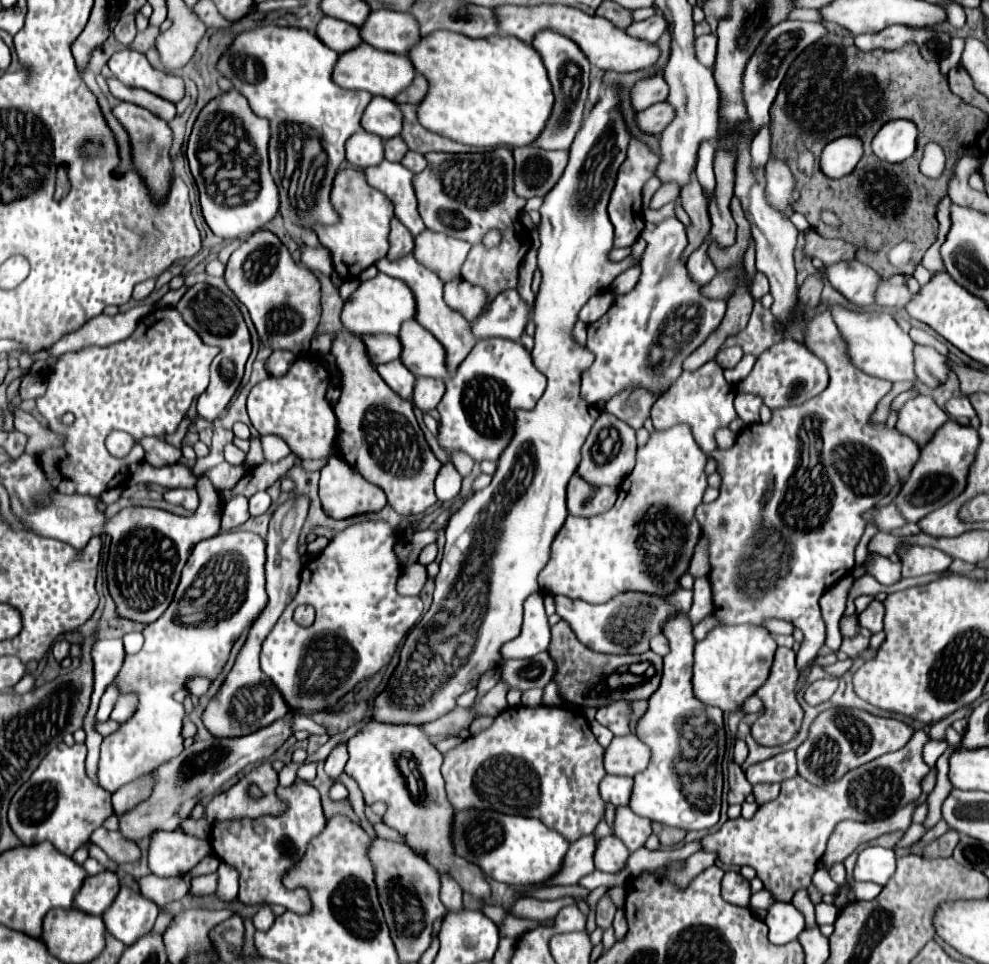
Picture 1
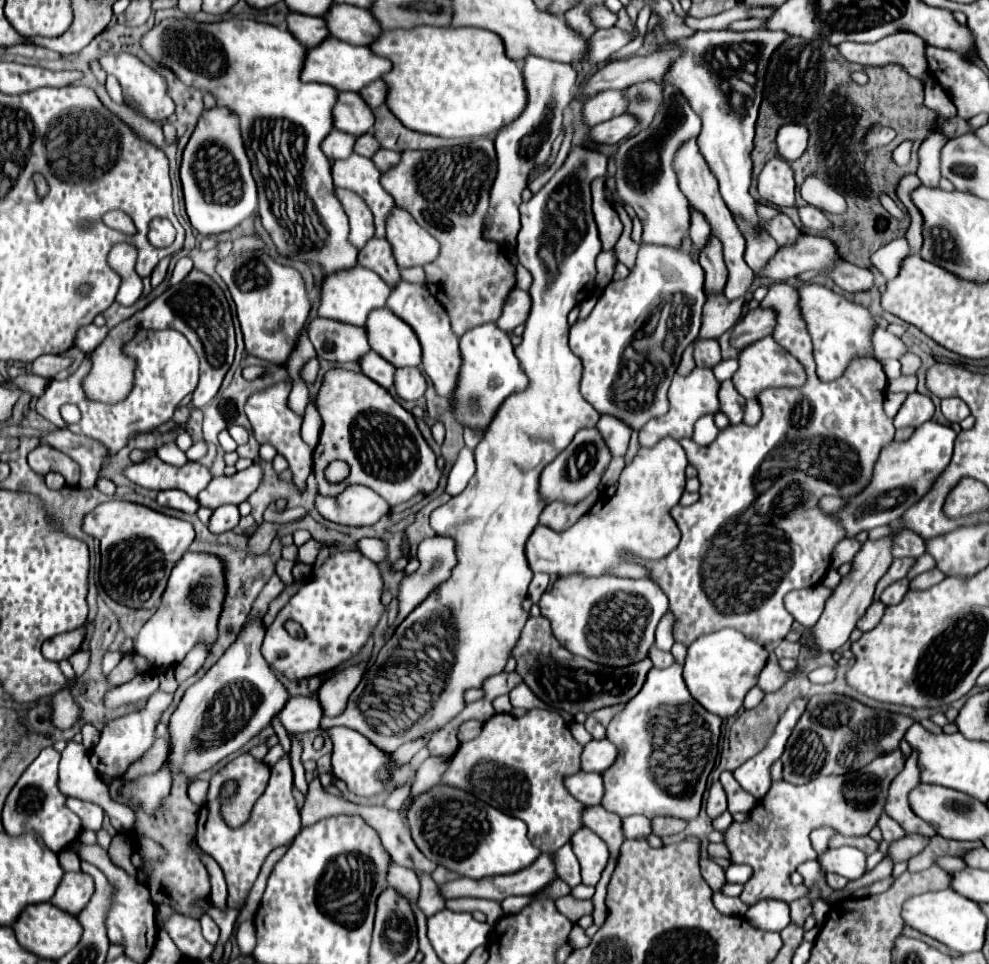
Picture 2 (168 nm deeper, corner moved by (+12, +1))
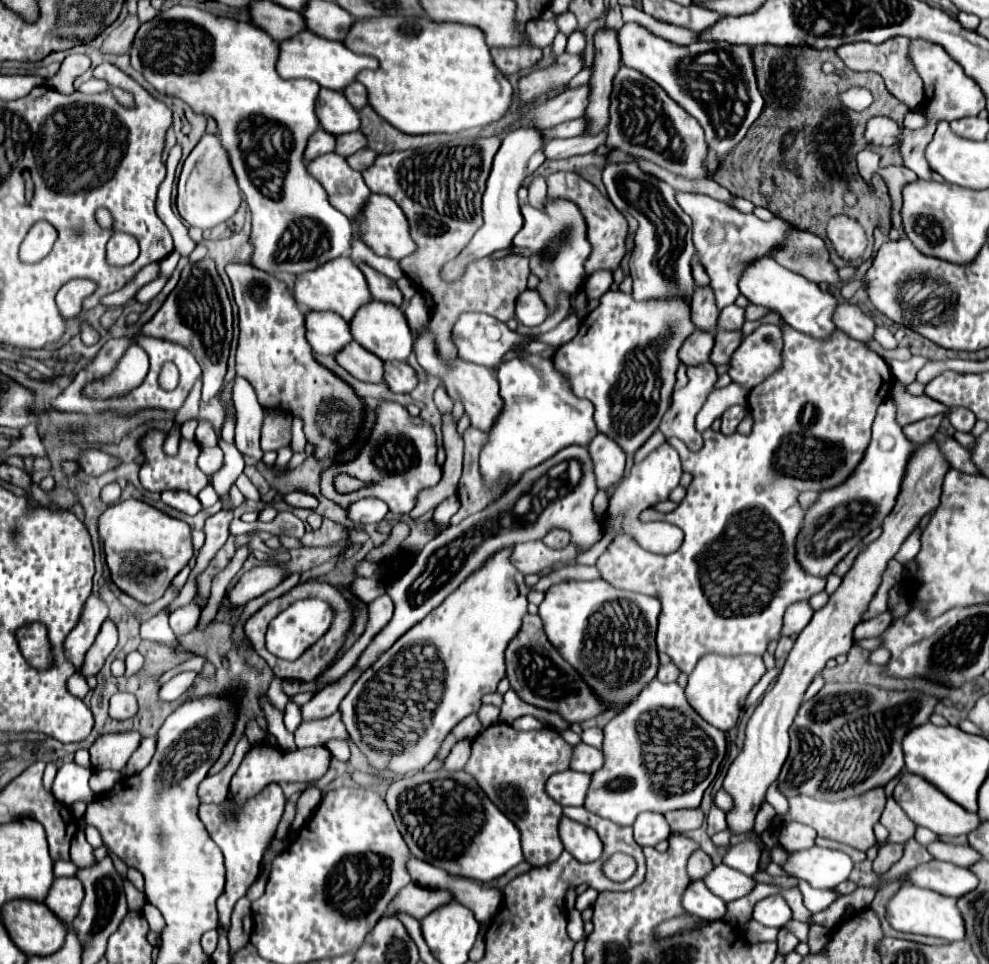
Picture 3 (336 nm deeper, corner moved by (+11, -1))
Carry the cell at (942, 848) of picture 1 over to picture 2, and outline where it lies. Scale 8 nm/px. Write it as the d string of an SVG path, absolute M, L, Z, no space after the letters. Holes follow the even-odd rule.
M907 834L895 842L889 844L889 858L893 862L907 862L909 858L913 858L915 854L923 852L923 848L929 844L927 836L921 834Z

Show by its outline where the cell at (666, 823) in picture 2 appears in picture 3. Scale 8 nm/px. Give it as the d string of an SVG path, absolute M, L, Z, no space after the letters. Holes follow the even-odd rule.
M676 810L676 812L666 812L664 814L668 826L672 832L690 832L702 826L704 822L704 814L702 810Z

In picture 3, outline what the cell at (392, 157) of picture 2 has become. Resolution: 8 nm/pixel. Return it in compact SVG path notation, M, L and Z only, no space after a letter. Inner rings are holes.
M364 148L364 150L358 150L356 154L352 154L352 156L348 158L348 164L350 164L352 168L364 172L364 170L368 170L368 166L372 166L372 162L376 160L376 156L378 156L378 154L374 154L374 150Z

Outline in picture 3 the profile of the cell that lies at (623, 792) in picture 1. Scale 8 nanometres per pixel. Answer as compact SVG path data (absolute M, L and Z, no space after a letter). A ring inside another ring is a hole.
M566 770L554 774L546 782L546 792L562 806L584 806L586 790L590 788L590 774Z

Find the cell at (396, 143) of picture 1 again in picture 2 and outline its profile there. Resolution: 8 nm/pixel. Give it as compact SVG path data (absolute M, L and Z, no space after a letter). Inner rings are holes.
M367 132L367 134L363 134L363 136L359 136L359 138L355 140L353 152L361 154L361 156L365 156L365 158L371 158L373 152L377 152L377 148L379 148L377 140L373 140L373 134Z

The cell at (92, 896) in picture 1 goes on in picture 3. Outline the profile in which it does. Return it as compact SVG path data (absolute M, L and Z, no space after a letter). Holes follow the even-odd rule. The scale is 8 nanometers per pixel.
M76 876L72 878L56 878L54 886L50 888L44 904L58 916L62 922L72 924L74 916L80 910L84 898L84 886L78 882Z

